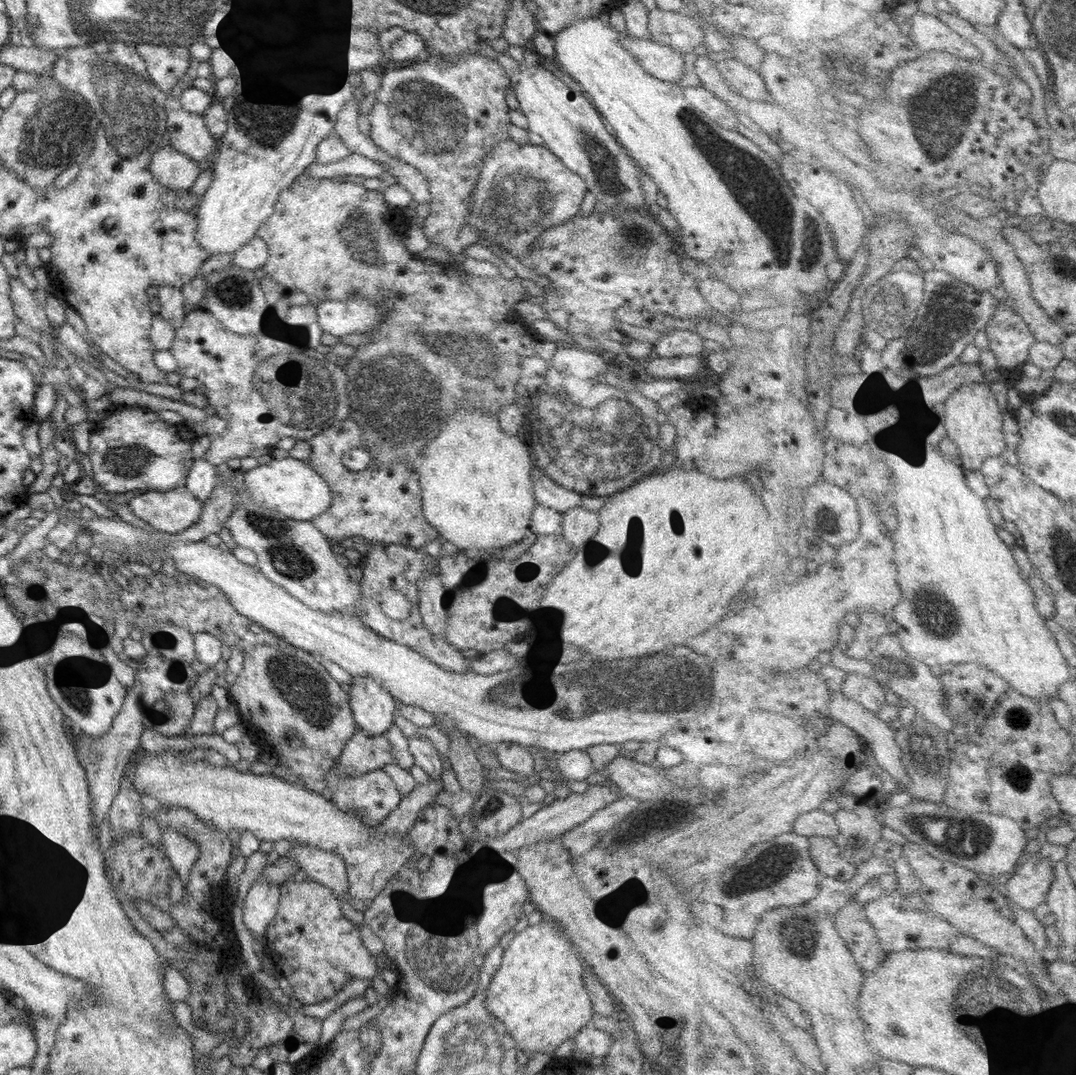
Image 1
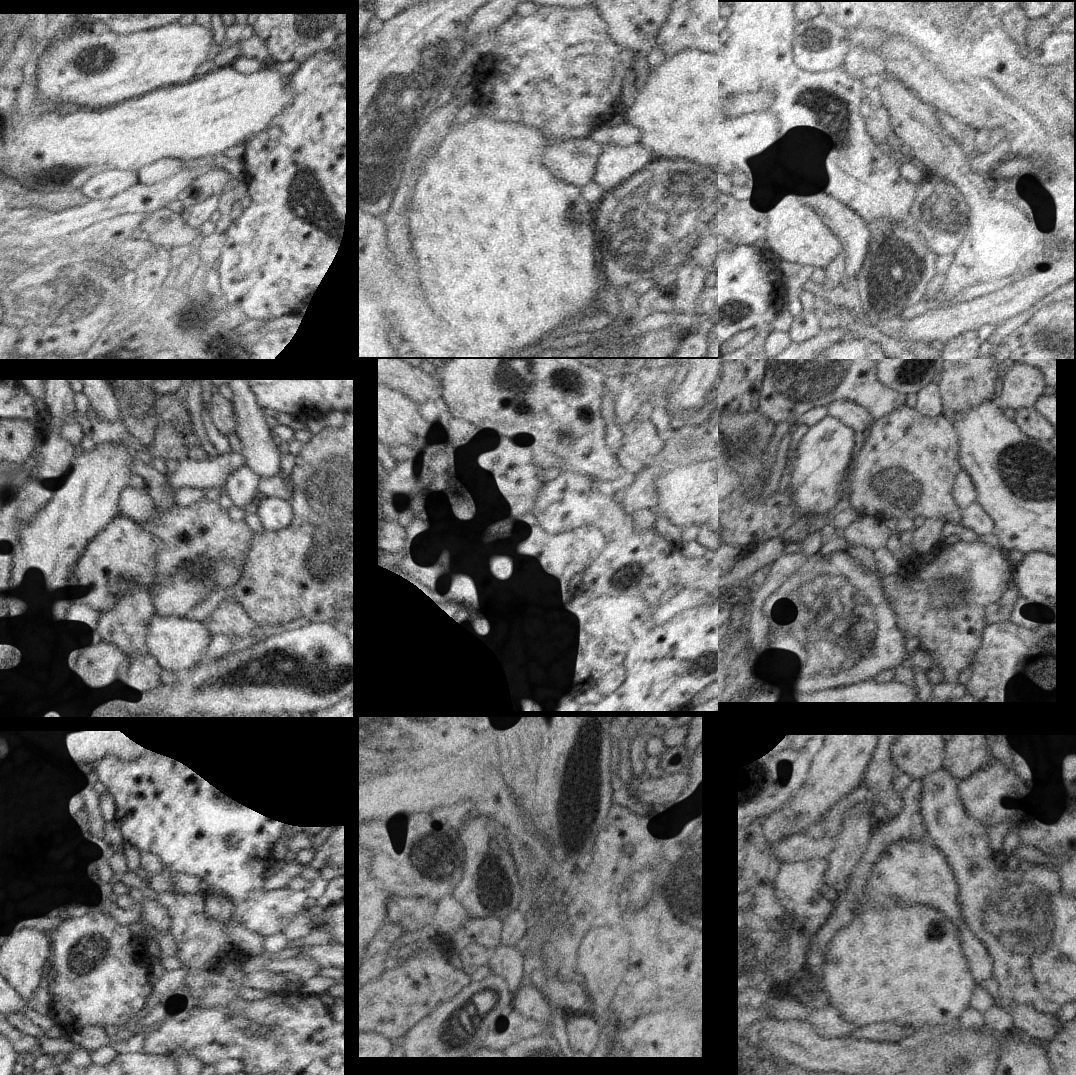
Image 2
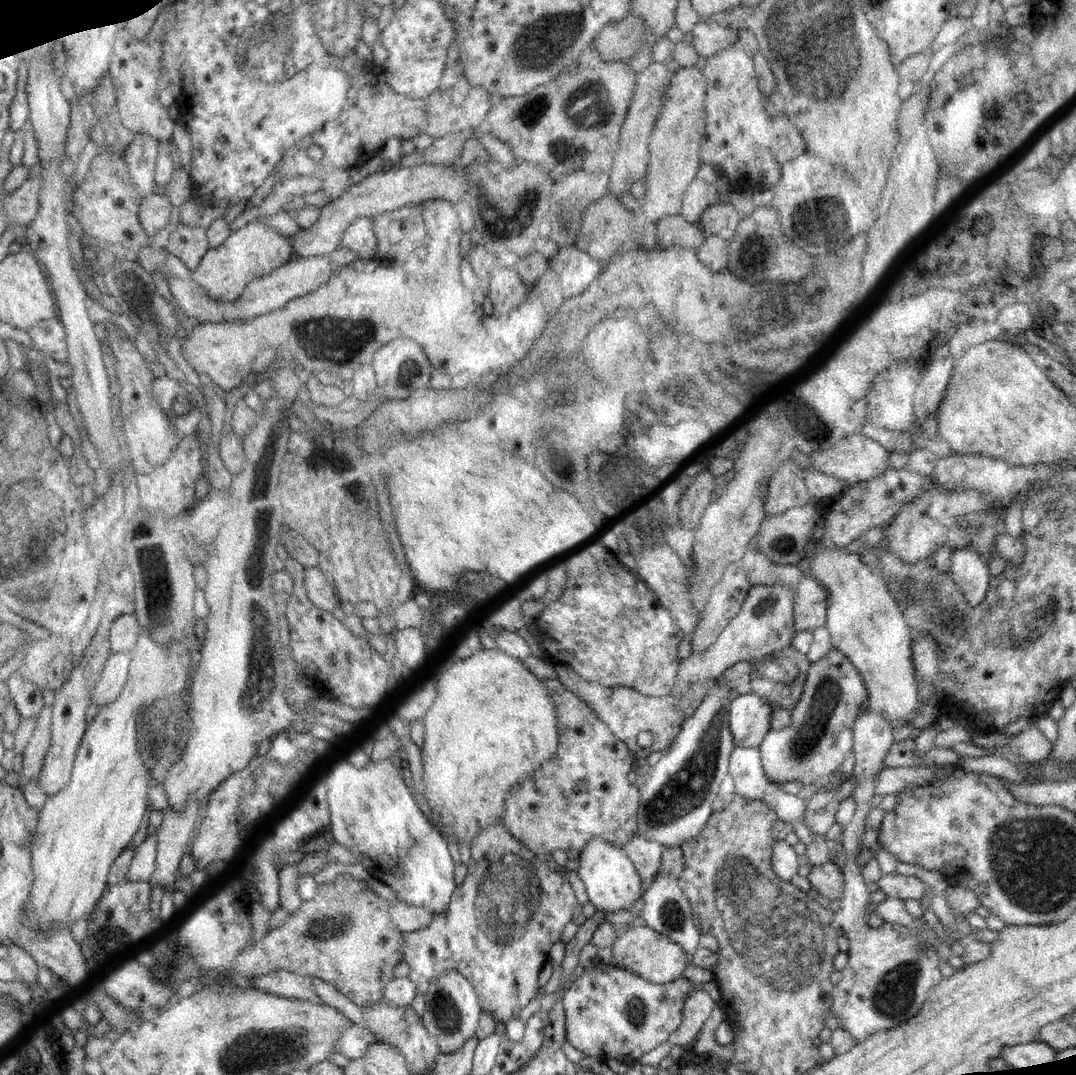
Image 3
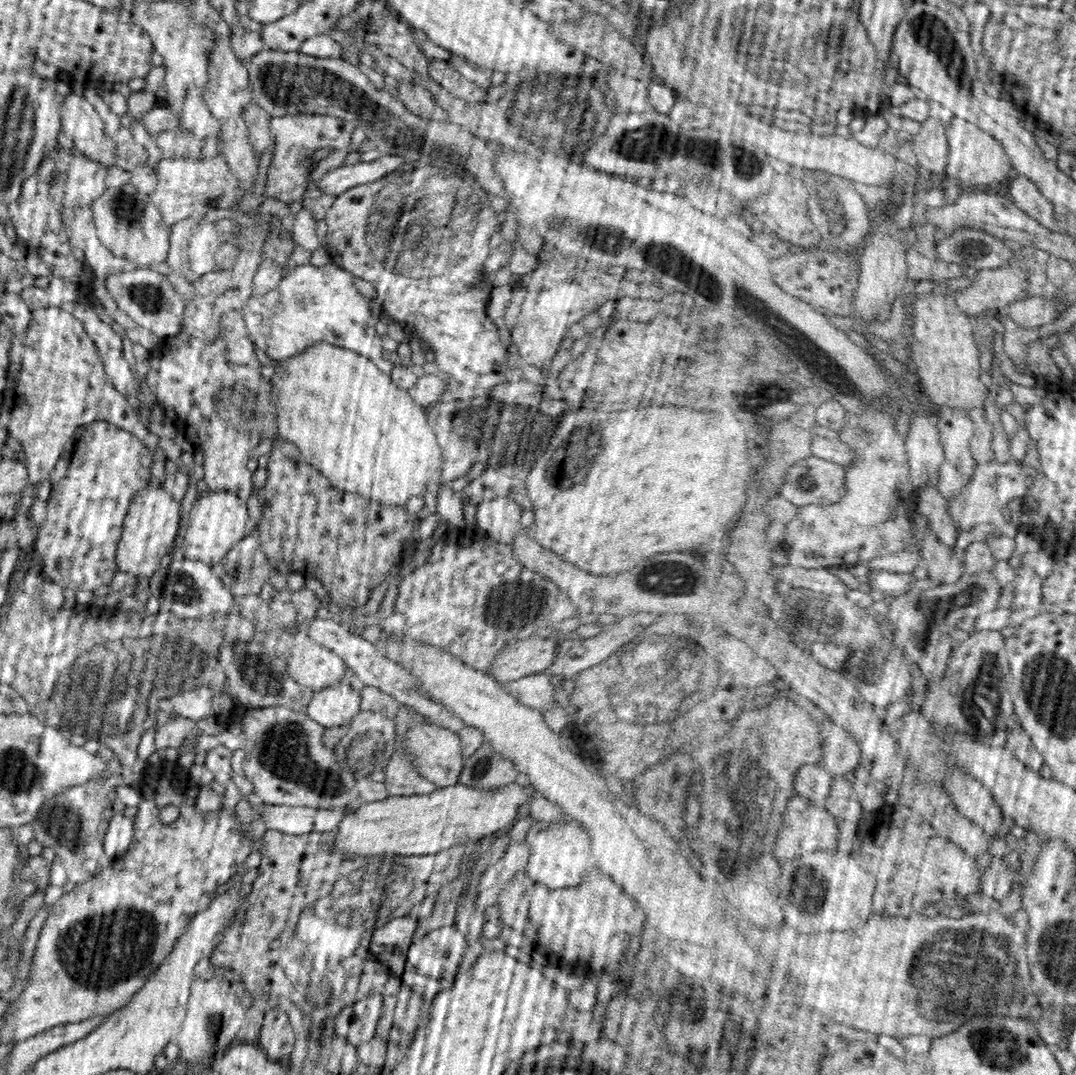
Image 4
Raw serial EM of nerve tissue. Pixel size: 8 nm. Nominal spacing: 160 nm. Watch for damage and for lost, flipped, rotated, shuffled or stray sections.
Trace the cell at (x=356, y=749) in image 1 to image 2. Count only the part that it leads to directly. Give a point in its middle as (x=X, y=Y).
(x=125, y=626)

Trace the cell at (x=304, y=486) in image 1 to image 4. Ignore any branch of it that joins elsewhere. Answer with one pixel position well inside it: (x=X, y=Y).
(x=214, y=524)

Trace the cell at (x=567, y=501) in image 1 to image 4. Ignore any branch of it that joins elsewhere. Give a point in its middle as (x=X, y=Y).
(x=500, y=519)

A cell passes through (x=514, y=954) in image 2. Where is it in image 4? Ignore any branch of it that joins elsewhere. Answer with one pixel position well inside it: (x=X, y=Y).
(x=844, y=754)

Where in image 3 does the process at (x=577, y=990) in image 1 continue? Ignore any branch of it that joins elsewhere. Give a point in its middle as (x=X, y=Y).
(x=1001, y=403)

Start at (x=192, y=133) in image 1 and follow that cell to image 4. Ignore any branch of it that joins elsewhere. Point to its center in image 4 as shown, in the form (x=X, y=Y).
(x=79, y=121)

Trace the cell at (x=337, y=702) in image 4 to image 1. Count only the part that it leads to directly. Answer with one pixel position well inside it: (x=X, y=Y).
(x=372, y=707)

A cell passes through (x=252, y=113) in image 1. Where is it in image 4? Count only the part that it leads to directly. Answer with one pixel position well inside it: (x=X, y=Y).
(x=184, y=43)

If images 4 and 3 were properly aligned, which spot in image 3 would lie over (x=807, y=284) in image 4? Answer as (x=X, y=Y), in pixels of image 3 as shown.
(x=224, y=427)

